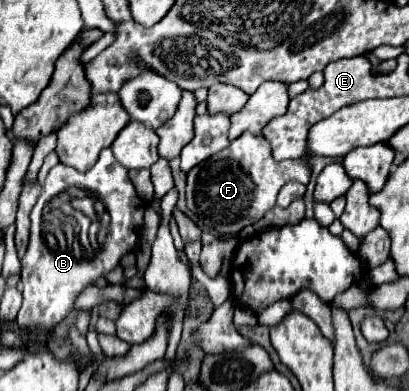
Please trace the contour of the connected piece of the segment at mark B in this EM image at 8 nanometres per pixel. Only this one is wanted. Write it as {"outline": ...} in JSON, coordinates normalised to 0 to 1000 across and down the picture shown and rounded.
{"outline":[[[269,379],[244,389],[240,414],[210,435],[191,440],[152,414],[142,414],[112,450],[98,506],[73,542],[73,619],[54,660],[54,783],[44,798],[44,834],[59,844],[127,844],[142,834],[176,793],[186,757],[240,716],[249,701],[269,696],[293,675],[293,660],[328,639],[352,583],[352,532],[337,506],[313,435],[279,404]]]}

